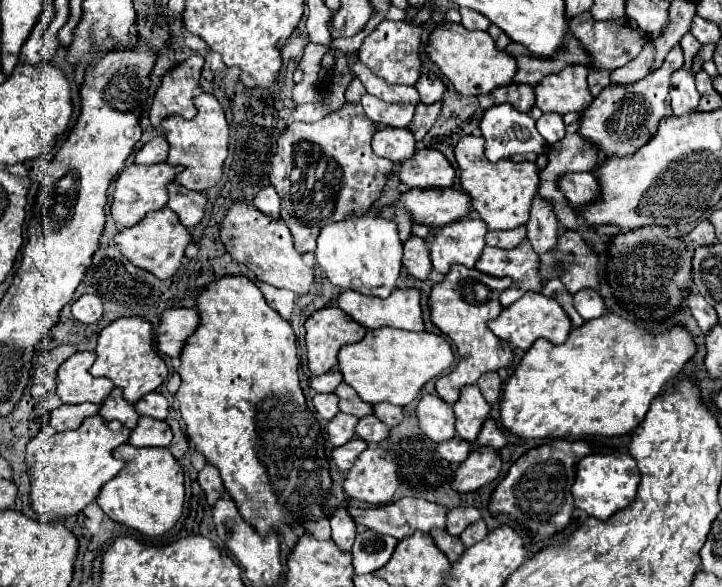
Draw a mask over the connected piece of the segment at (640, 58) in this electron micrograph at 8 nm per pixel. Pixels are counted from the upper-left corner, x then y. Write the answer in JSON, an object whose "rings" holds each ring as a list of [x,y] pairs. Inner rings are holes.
{"rings":[[[647,41],[643,51],[635,59],[631,59],[627,65],[611,73],[611,83],[635,83],[645,75],[649,75],[653,63],[655,63],[655,47],[651,41]]]}

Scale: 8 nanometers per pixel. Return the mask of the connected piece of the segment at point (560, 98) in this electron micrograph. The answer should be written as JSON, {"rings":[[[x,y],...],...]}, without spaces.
{"rings":[[[573,65],[557,75],[549,75],[535,87],[537,107],[543,113],[581,113],[593,103],[593,95],[587,85],[587,67]]]}

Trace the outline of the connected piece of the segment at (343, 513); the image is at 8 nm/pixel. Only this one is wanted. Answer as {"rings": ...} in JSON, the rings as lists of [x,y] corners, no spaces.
{"rings":[[[349,503],[335,509],[329,517],[331,521],[331,539],[343,549],[351,551],[351,545],[357,535],[357,523],[353,523],[353,517],[349,515]]]}

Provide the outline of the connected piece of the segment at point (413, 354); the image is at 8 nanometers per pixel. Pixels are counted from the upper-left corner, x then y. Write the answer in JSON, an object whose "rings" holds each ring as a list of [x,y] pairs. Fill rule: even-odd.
{"rings":[[[379,327],[379,329],[367,331],[367,335],[359,343],[341,347],[337,359],[339,359],[339,371],[343,373],[343,381],[349,383],[365,403],[375,405],[375,403],[385,401],[385,403],[401,405],[401,407],[417,399],[419,389],[433,377],[439,377],[443,371],[451,369],[455,361],[451,345],[441,335],[427,333],[427,331],[413,333],[413,331],[403,331],[403,329],[393,329],[393,327]]]}

